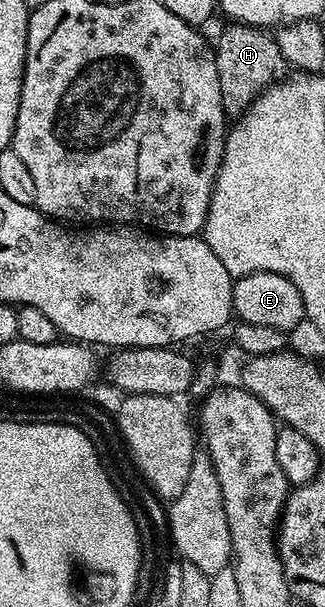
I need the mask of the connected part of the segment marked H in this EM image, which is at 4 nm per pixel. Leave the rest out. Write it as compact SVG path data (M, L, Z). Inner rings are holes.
M235 22L227 26L229 28L222 29L220 37L214 40L214 51L224 107L229 117L236 118L243 109L252 105L264 89L277 83L285 75L286 61L271 31Z

